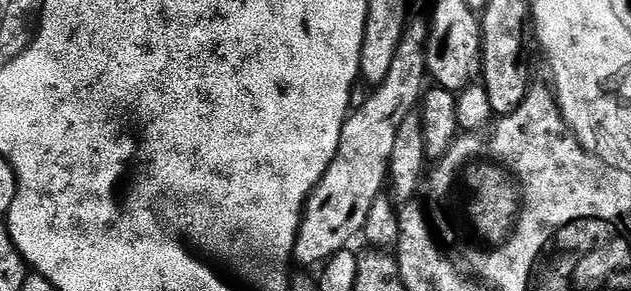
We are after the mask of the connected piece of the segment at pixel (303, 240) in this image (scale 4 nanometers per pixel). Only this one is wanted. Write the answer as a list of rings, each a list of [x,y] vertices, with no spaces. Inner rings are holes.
[[[411,23],[402,36],[400,46],[396,50],[396,58],[392,58],[392,67],[388,70],[388,78],[373,89],[374,92],[362,105],[355,107],[346,117],[346,125],[342,128],[338,149],[334,155],[335,160],[328,166],[322,176],[322,181],[314,187],[306,206],[302,210],[302,225],[298,227],[298,237],[294,243],[293,259],[302,264],[315,264],[321,266],[334,256],[343,251],[346,244],[354,235],[358,236],[366,225],[366,218],[374,204],[378,203],[382,195],[382,184],[387,183],[392,158],[392,145],[396,142],[396,130],[404,118],[408,118],[419,107],[424,96],[424,89],[428,84],[426,70],[426,37],[428,28],[425,23]]]

